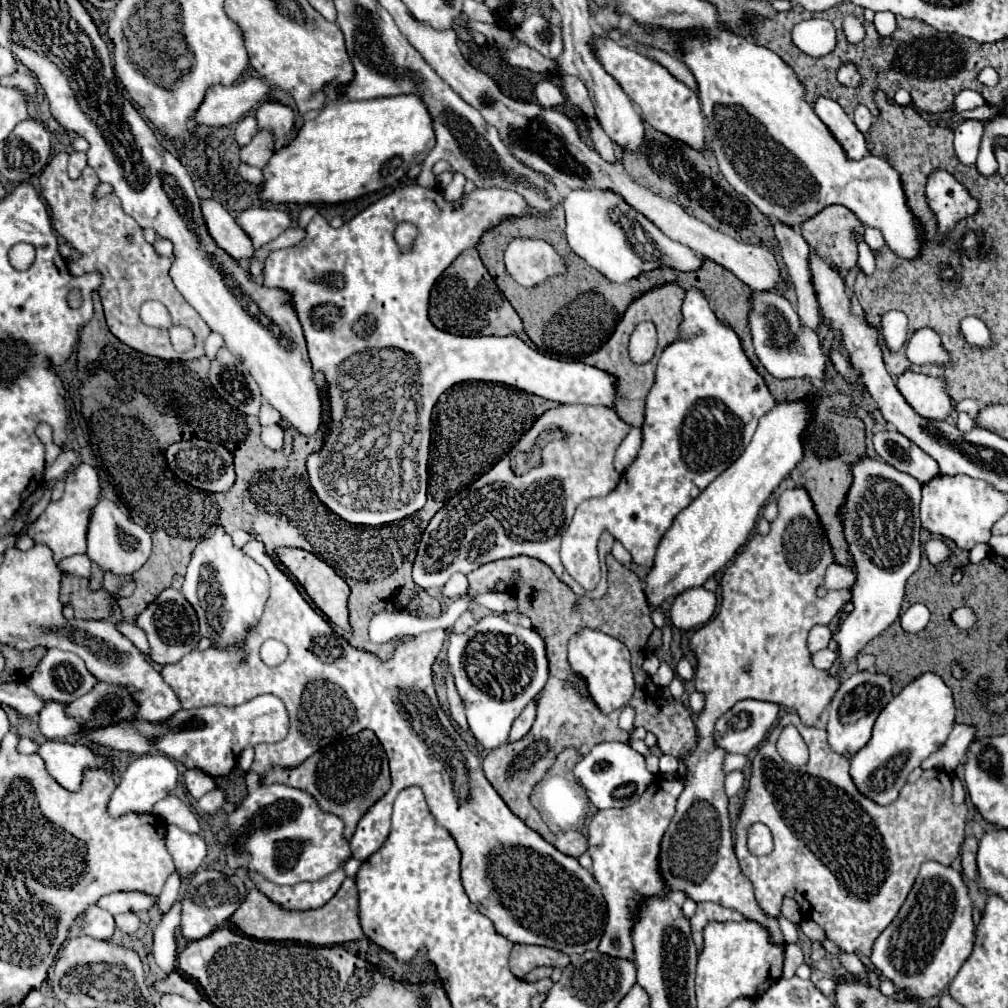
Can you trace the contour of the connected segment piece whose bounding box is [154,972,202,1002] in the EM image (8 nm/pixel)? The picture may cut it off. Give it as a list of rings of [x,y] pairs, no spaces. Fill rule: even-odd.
[[[172,972],[168,974],[164,980],[158,980],[154,982],[156,990],[166,994],[166,992],[172,992],[172,994],[180,994],[192,1002],[200,1002],[202,1000],[202,994],[200,990],[196,988],[196,984],[192,984],[188,978],[184,978],[180,972]]]

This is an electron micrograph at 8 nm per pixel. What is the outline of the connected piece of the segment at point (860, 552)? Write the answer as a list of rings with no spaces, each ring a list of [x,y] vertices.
[[[860,456],[852,464],[852,486],[838,512],[856,574],[852,584],[854,610],[836,632],[840,662],[846,668],[854,664],[858,652],[900,614],[904,584],[916,572],[922,554],[918,504],[920,484],[912,476],[900,474],[890,464],[870,456]]]

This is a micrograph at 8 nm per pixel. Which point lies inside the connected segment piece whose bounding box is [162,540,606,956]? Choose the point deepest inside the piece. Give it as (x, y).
(330, 689)

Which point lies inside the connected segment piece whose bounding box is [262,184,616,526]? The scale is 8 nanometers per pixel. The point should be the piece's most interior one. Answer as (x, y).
(356, 277)

